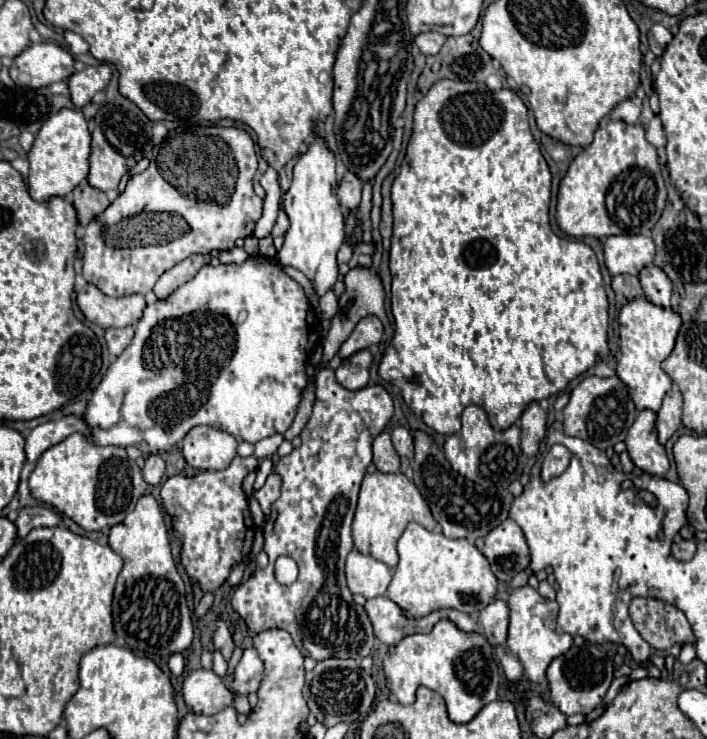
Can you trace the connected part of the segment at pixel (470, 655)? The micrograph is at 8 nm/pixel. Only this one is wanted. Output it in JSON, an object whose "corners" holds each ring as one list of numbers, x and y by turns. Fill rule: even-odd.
{"corners":[[441,619,427,635,409,635,383,657,387,689,403,705,415,703,415,691,423,685,437,691,447,705,453,723,469,723,487,703,497,701,499,665,483,635,465,633,449,619]]}

